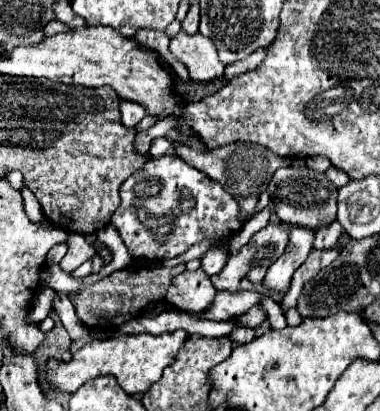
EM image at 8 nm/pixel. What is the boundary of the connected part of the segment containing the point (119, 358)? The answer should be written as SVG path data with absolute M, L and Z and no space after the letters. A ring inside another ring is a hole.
M184 330L176 332L164 332L164 334L122 334L108 340L94 340L92 344L86 344L82 350L74 352L70 362L48 358L46 366L46 382L54 392L72 394L76 392L84 382L112 374L120 382L122 390L128 394L146 392L154 382L160 380L162 370L170 366L176 358L176 354L184 348L188 340L188 334Z

